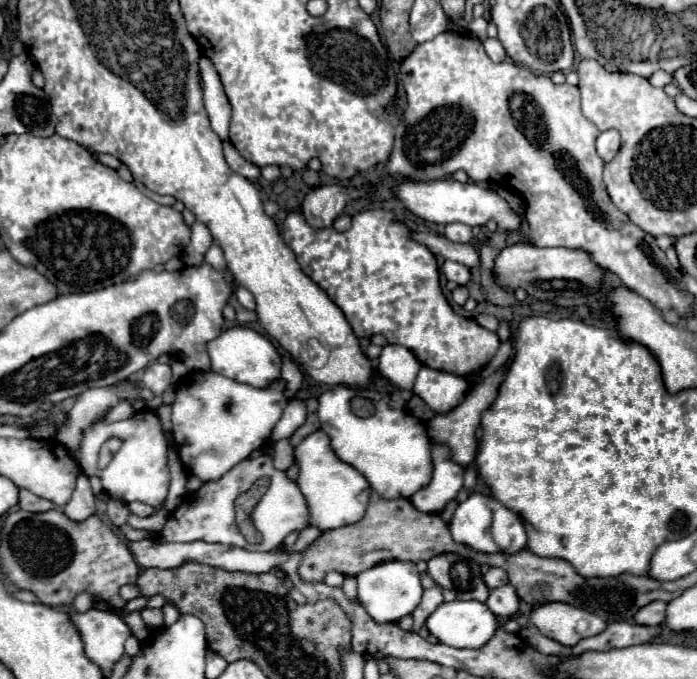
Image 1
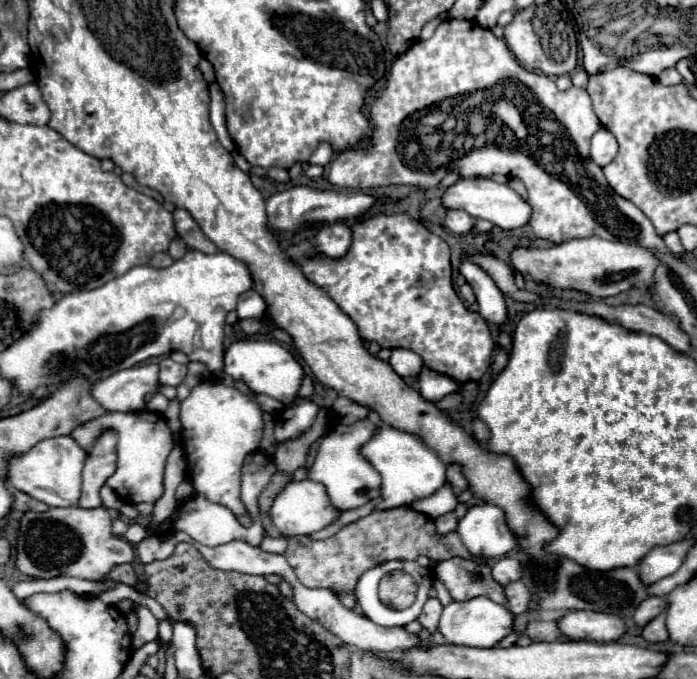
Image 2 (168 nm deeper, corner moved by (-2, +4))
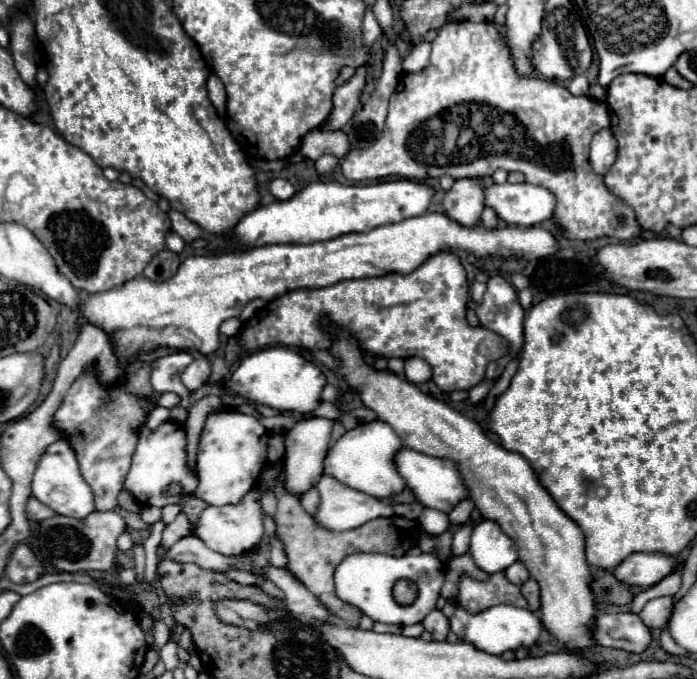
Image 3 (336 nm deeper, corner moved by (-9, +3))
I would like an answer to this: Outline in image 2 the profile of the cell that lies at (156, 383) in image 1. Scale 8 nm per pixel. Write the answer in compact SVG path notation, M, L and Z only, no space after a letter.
M170 358L160 360L160 384L178 386L186 376L186 364L178 364Z

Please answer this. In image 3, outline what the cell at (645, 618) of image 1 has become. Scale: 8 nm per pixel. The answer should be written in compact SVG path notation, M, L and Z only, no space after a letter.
M659 597L659 599L653 599L649 601L639 617L641 621L649 627L649 629L655 629L655 627L663 627L671 615L671 609L673 609L673 599L671 597Z

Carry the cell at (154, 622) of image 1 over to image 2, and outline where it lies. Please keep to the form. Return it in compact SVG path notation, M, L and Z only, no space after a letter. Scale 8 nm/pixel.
M160 620L160 642L162 642L162 648L166 650L170 646L170 640L172 640L172 622L170 620Z

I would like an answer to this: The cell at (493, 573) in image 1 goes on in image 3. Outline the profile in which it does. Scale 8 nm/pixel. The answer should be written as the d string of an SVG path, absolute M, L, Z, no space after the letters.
M515 561L511 567L507 567L505 569L505 575L515 585L523 585L529 579L529 571L525 569L525 565L521 561Z

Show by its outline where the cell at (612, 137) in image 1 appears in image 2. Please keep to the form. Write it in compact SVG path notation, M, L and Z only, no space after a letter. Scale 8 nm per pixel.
M600 128L600 130L592 136L590 158L592 158L598 166L606 166L608 162L614 160L616 154L618 154L618 142L616 142L614 134L608 132L606 128Z

